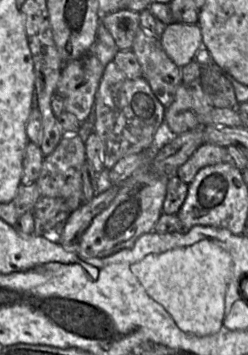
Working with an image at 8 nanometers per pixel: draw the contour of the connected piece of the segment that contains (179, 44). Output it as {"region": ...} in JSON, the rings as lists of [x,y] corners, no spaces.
{"region":[[[169,24],[159,40],[168,57],[179,68],[193,61],[203,47],[198,24]]]}

